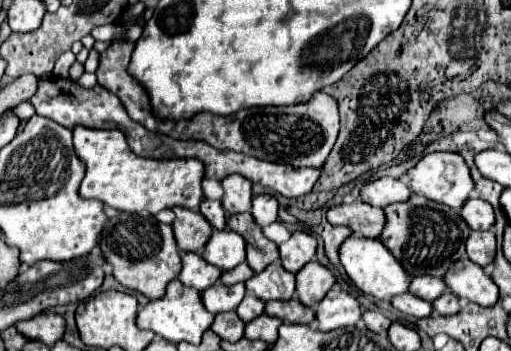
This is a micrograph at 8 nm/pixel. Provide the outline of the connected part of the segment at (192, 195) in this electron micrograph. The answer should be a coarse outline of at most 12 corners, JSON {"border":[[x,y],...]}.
{"border":[[74,128],[82,198],[196,210],[196,158],[136,156],[120,130]]}

